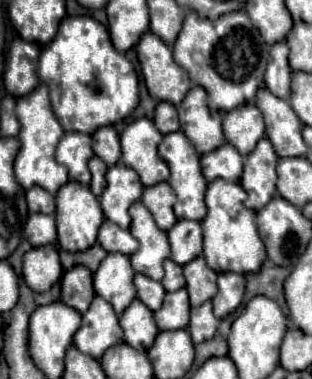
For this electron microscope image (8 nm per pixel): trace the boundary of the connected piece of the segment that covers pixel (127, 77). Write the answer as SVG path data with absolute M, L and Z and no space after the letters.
M66 16L56 38L44 46L38 76L50 90L54 114L64 132L94 134L102 126L128 118L140 102L132 62L110 42L108 28L90 16Z

